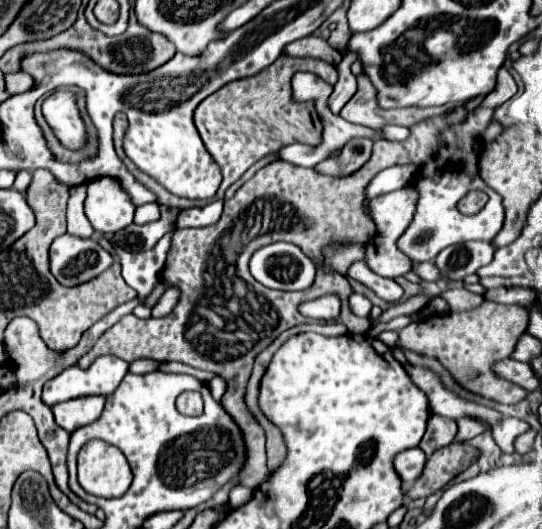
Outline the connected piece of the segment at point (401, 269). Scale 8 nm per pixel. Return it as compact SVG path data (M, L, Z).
M406 185L398 191L376 197L370 203L372 217L374 217L374 223L376 223L376 235L366 243L366 263L374 273L378 273L382 277L395 279L412 271L414 261L410 257L402 255L402 251L398 251L396 241L412 221L416 201L418 201L418 191L412 185Z

